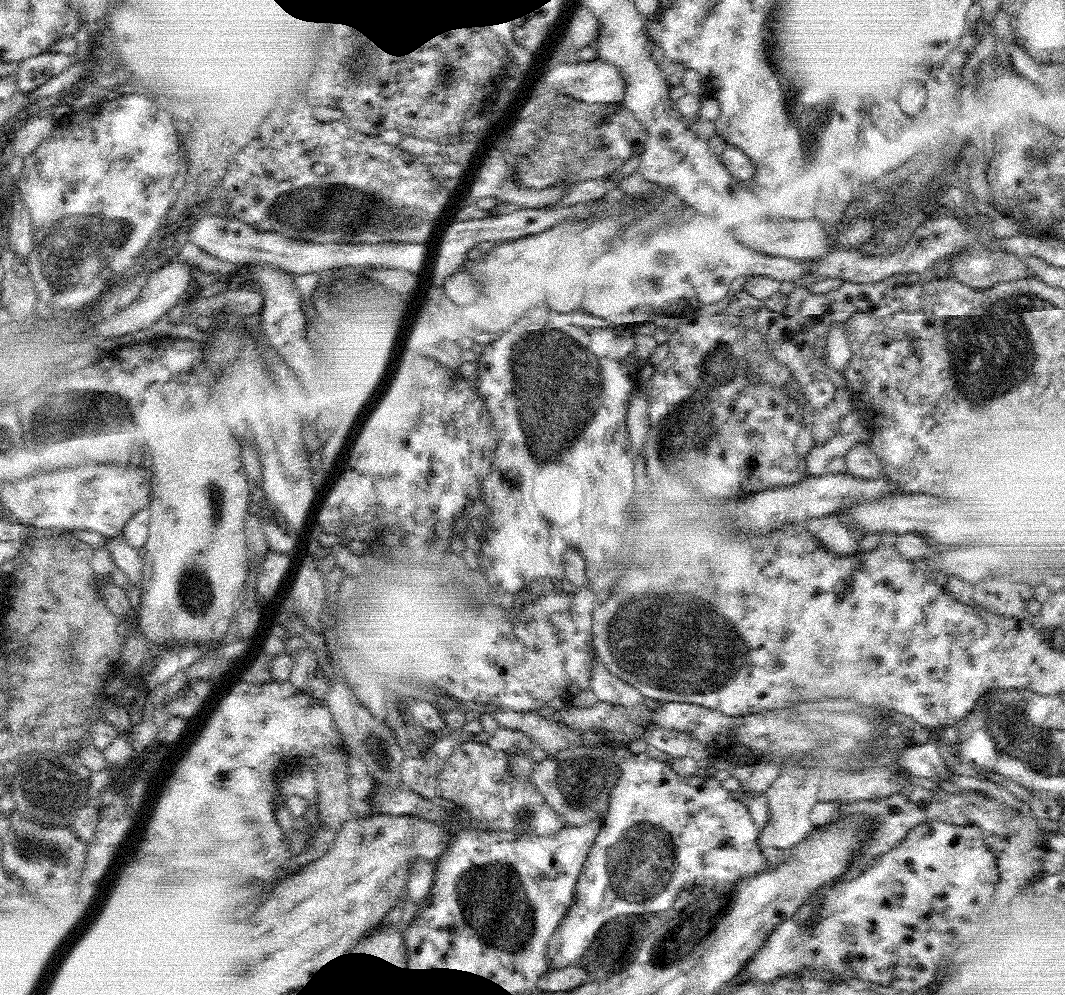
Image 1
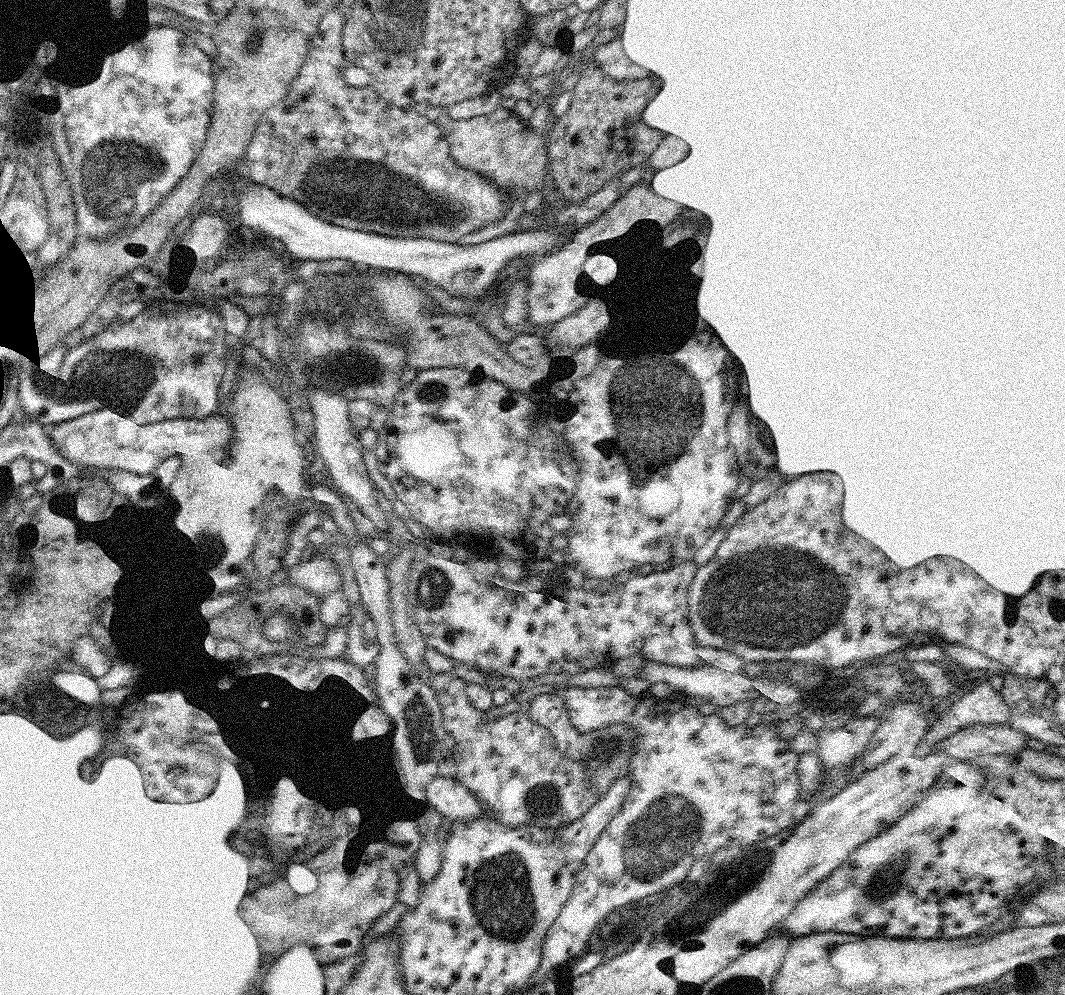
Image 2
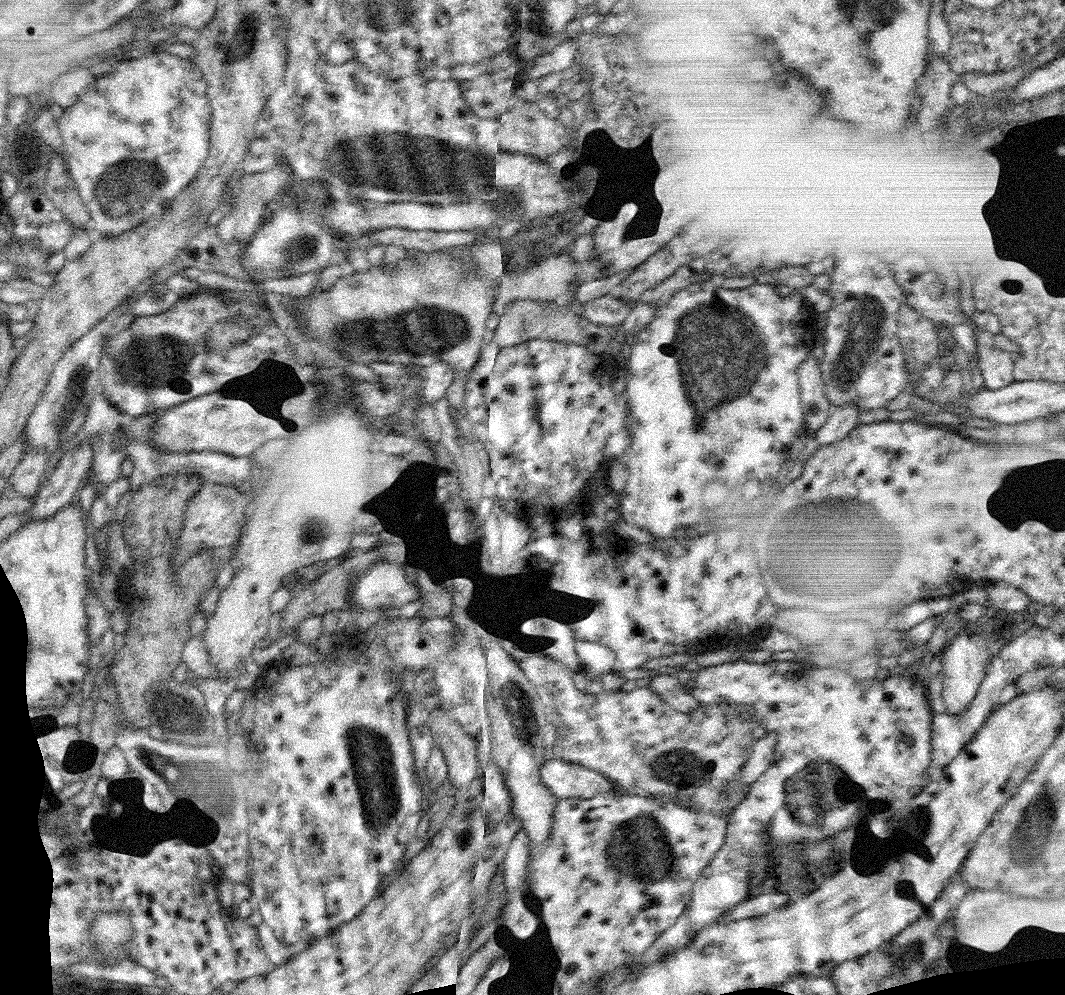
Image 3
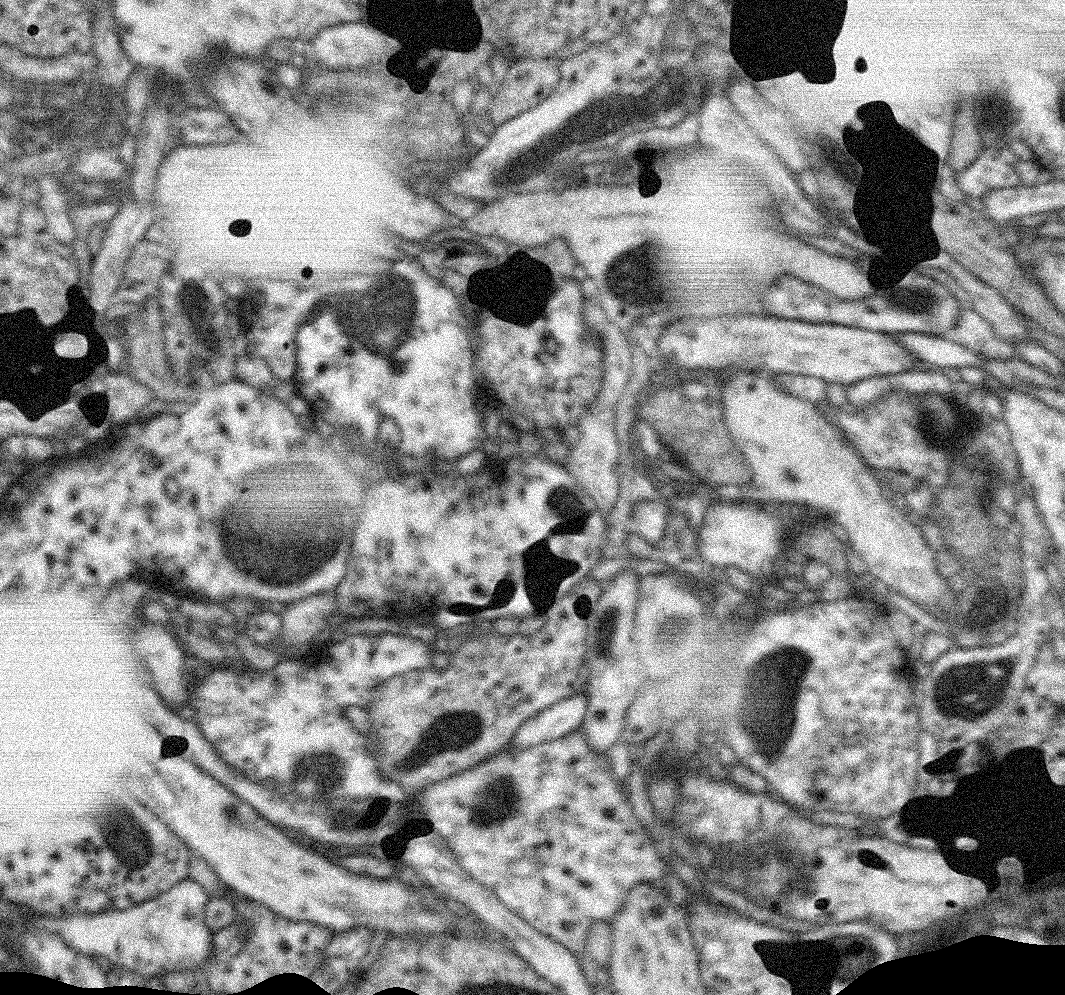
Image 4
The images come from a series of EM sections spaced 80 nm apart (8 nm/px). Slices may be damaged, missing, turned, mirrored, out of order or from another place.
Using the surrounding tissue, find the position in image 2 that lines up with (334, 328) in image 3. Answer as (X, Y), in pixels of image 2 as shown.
(270, 357)

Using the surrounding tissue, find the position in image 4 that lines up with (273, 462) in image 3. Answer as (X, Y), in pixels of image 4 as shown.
(814, 396)

